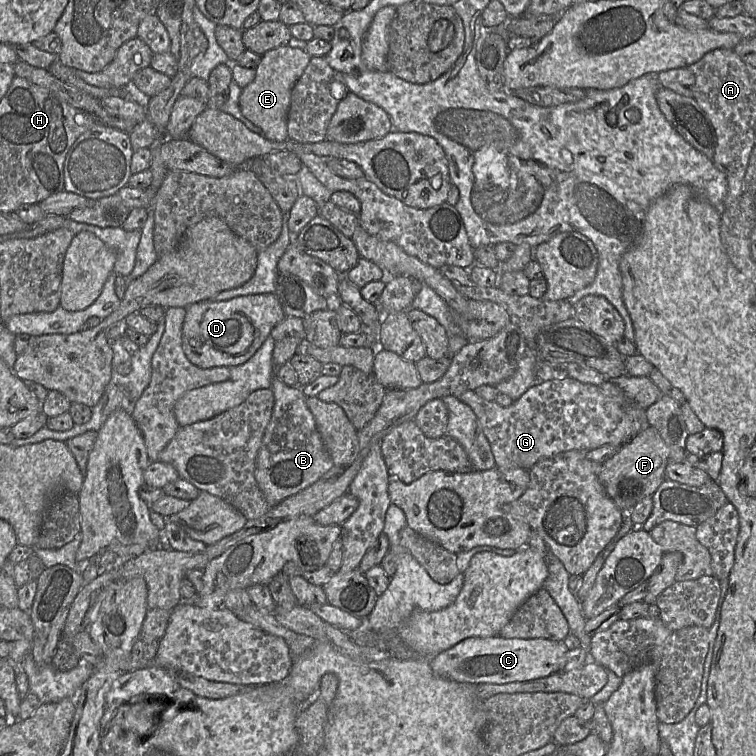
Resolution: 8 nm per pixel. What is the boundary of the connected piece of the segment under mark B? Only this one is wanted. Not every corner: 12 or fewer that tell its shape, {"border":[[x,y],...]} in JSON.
{"border":[[276,376],[255,465],[270,507],[334,467],[301,387]]}

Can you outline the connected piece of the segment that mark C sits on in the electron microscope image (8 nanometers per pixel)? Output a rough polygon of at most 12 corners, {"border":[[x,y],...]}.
{"border":[[469,637],[437,654],[436,675],[503,684],[563,670],[562,641]]}

